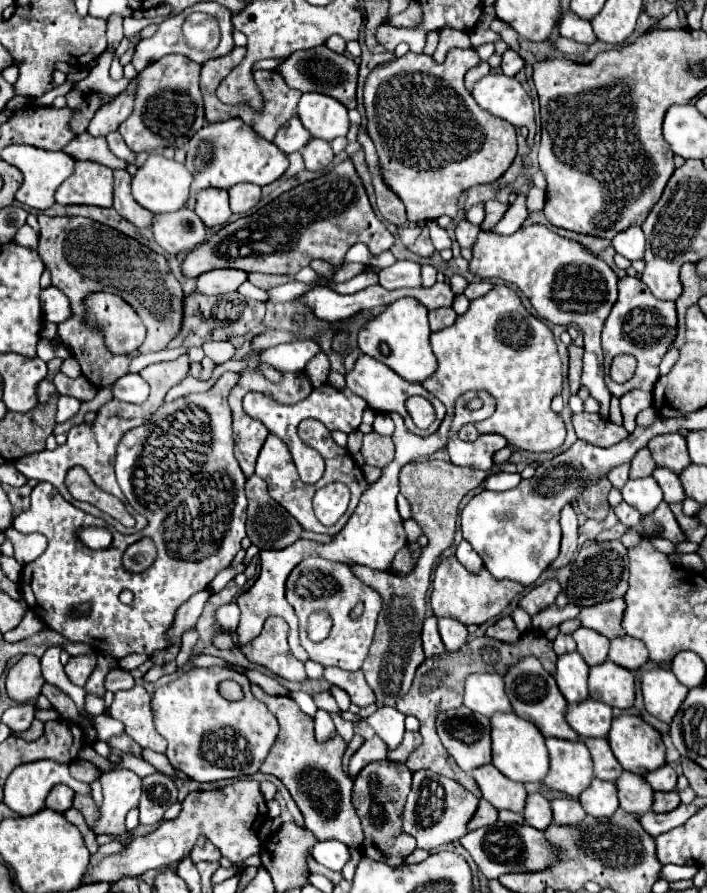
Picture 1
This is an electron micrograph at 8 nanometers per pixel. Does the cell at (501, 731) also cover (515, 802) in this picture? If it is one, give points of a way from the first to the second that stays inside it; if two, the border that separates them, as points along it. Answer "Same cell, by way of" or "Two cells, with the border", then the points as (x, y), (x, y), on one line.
Two cells, with the border (491, 763), (502, 774), (504, 774), (504, 776), (507, 776), (510, 780), (524, 783), (527, 786)

